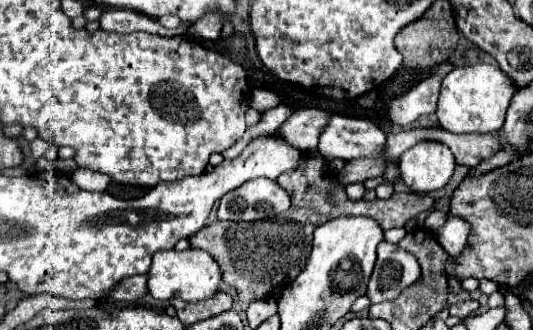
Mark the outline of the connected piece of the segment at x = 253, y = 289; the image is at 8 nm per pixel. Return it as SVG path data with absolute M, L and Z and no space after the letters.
M311 154L299 170L281 174L277 178L279 186L285 188L291 196L291 208L275 218L257 220L257 222L215 222L205 226L191 236L191 246L207 250L215 262L219 262L223 280L233 286L239 294L241 310L259 298L277 298L303 270L311 254L313 232L319 224L325 224L337 216L371 216L379 222L381 228L401 228L411 216L421 214L433 206L433 198L427 194L415 192L393 192L387 200L359 200L351 202L339 186L333 174L325 174L325 160Z

